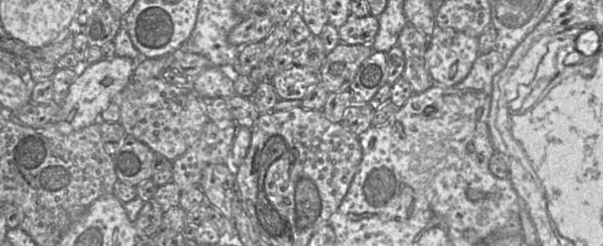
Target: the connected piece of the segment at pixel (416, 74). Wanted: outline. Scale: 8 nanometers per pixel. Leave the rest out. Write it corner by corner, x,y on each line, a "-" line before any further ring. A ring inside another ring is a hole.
408,23
399,34
398,44
405,58
403,77
410,84
413,93
428,90
434,82
425,62
427,36

